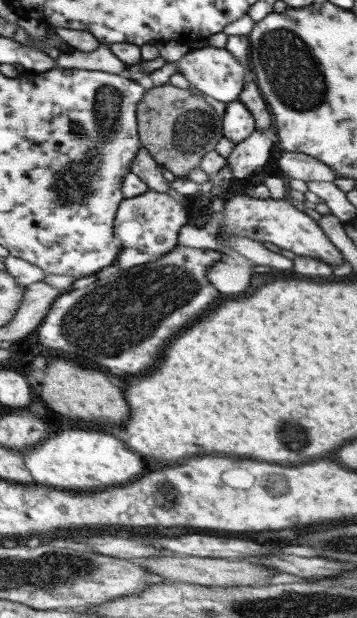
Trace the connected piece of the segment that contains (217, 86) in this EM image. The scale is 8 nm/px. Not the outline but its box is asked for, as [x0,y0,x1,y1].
[171,46,246,104]

